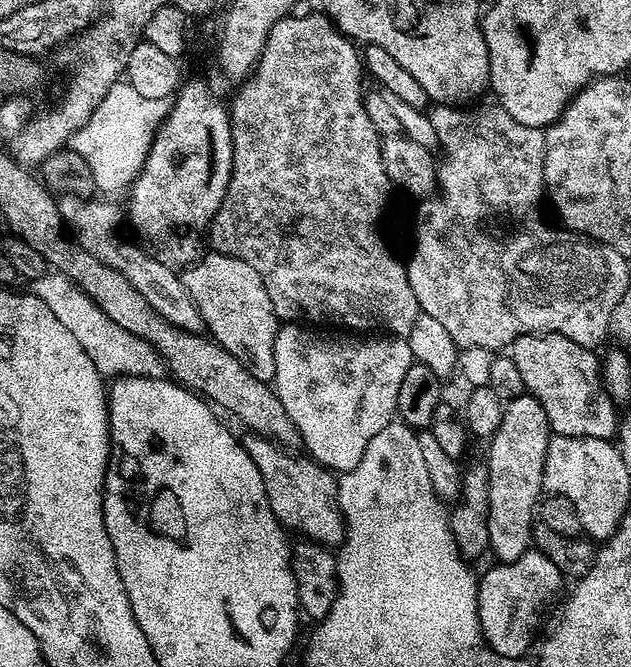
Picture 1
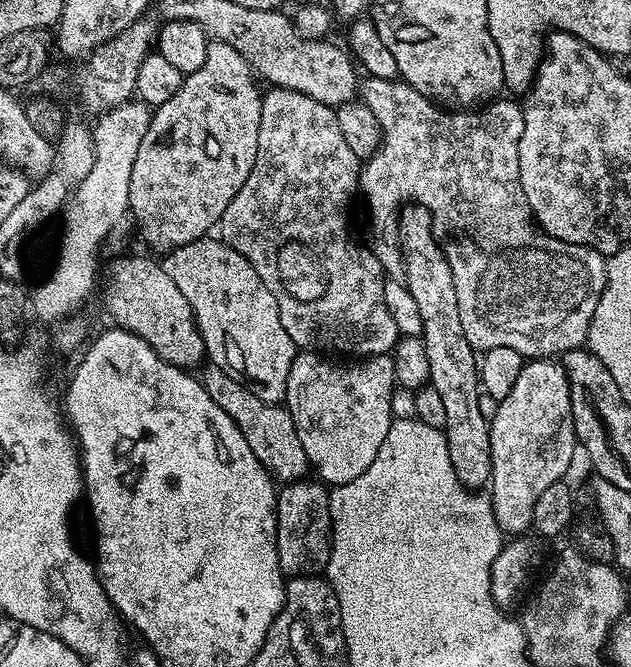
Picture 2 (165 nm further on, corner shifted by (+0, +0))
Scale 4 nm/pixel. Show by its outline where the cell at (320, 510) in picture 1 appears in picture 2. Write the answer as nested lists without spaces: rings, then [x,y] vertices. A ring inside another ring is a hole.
[[[208,366],[204,376],[202,375],[202,383],[206,394],[210,394],[210,398],[214,398],[214,402],[218,402],[218,406],[222,406],[226,414],[230,414],[234,426],[242,430],[242,438],[246,438],[250,450],[254,450],[254,458],[258,458],[260,465],[268,469],[277,481],[303,480],[309,475],[310,465],[306,450],[302,450],[302,442],[298,442],[294,418],[283,403],[262,402],[258,394],[250,394],[250,390],[242,386],[242,382],[234,382],[234,378],[215,366]]]

